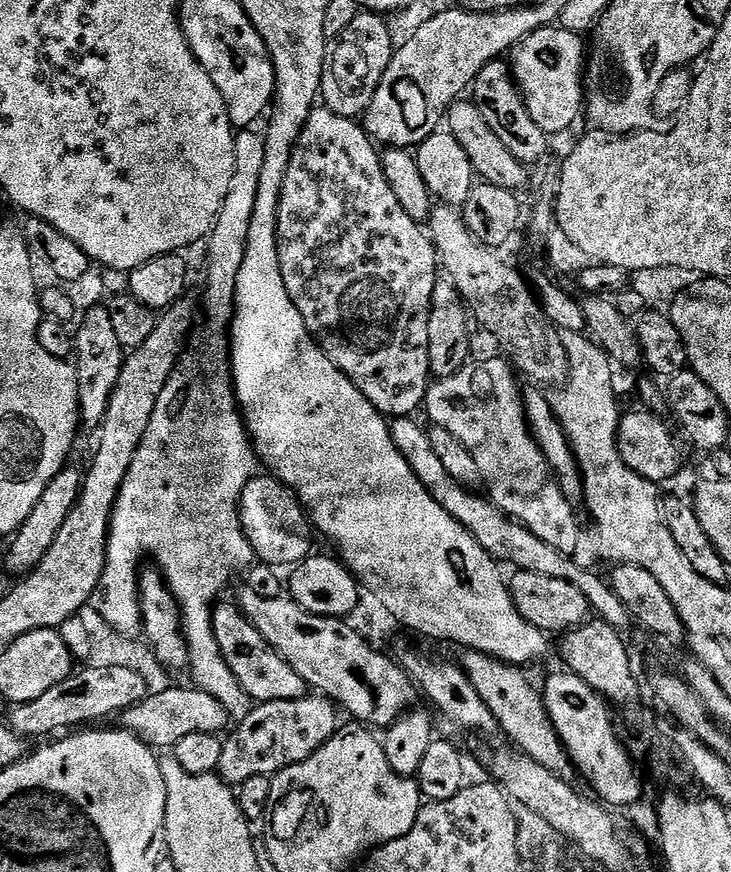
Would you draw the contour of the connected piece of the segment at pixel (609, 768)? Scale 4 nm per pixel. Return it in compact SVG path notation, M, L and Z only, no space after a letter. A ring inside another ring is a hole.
M564 666L545 678L542 695L558 738L564 743L575 767L582 768L583 774L596 787L596 794L609 805L618 804L622 808L641 803L640 776L632 765L631 754L624 749L624 744L616 733L609 701L577 672Z

